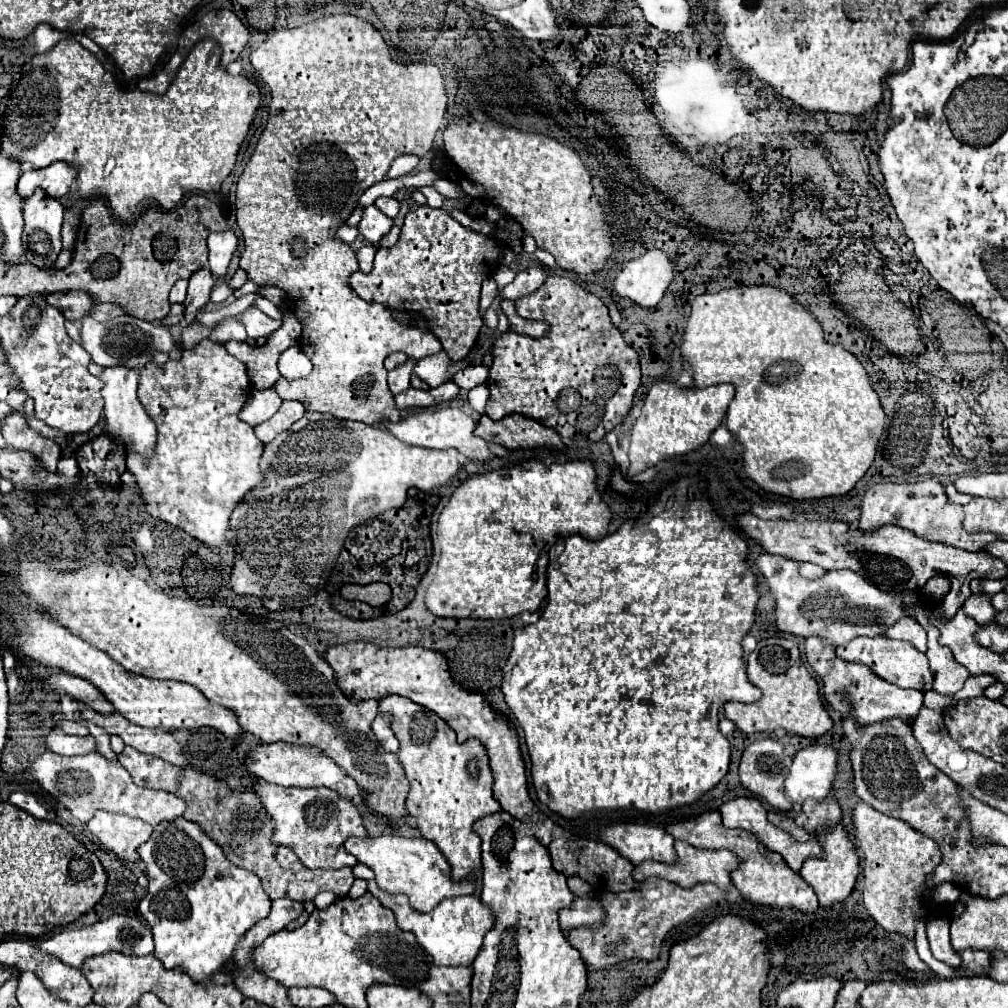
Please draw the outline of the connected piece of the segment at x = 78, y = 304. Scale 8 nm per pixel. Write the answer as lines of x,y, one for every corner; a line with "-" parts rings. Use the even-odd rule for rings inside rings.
48,293
46,297
48,305
54,305
56,309
62,311
62,315
70,321
80,319
80,311
88,311
88,307
92,305
92,299
88,299
88,295
84,293

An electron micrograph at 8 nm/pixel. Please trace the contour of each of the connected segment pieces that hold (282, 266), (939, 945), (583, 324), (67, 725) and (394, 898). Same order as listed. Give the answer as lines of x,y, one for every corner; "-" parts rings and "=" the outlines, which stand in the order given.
330,15
324,19
316,19
308,25
296,27
296,29
282,29
278,33
274,33
268,41
264,41
258,49
254,49
250,53
250,63
256,69
256,73
264,79
264,83
270,87
272,93
272,103
270,103
270,111
268,111
268,123
258,139
258,145
244,169
244,173
238,179
238,187
236,187
236,221
238,227
244,235
244,253
240,255
240,267
248,273
248,279
258,283
258,285
276,285
280,289
284,289
288,293
290,299
290,309
296,313
296,317
302,323
302,335
300,335
300,345
302,351
310,357
310,361
314,363
314,369
308,377
304,379
296,379
296,381
286,381
284,377
278,379
278,383
274,385
276,393
282,399
296,399
304,405
306,411
318,411
318,413
330,413
336,419
346,419
346,421
362,421
366,425
382,425
384,421
392,421
398,423
400,421
400,411
394,405
394,395
388,389
386,383
386,367
384,367
384,359
386,355
394,353
394,351
402,351
412,359
422,359
422,357
430,357
430,355
438,355
442,351
440,341
430,333
430,331
420,331
416,327
410,325
402,325
392,317
392,311
384,305
378,303
366,303
364,299
360,299
350,287
348,287
348,275
358,271
358,261
356,255
352,251
350,245
338,241
334,237
336,229
346,221
346,217
356,209
356,199
374,183
380,183
390,167
390,163
402,155
402,153
414,154
422,157
432,148
432,141
436,131
442,125
442,119
446,115
446,93
444,93
444,83
442,83
442,75
440,69
432,63
396,63
392,61
388,47
382,39
382,35
364,19
358,19
354,15
=
932,919
926,925
928,931
928,941
930,941
930,951
936,959
948,963
950,967
958,969
960,967
960,955
954,953
954,949
950,947
950,933
948,933
948,919
=
548,277
540,289
516,301
516,311
526,319
540,319
550,323
548,337
530,339
522,335
500,335
492,345
494,367
490,367
490,399
486,405
486,415
494,421
504,419
506,415
520,413
536,421
542,419
544,425
558,429
562,437
576,441
600,441
610,433
622,419
630,413
632,397
640,385
640,363
638,353
628,347
620,331
612,329
608,317
608,307
592,293
584,291
578,283
566,277
=
60,719
60,721
56,721
56,725
58,725
60,729
64,729
64,733
68,733
68,735
78,735
78,737
84,737
84,735
88,735
88,729
86,729
84,725
76,723
76,721
=
368,881
368,891
376,899
380,899
380,903
384,903
386,907
390,907
394,911
398,927
414,933
420,947
428,955
432,955
434,963
440,967
456,967
456,965
468,967
468,965
472,965
472,961
476,959
476,955
482,947
482,939
484,939
486,931
494,925
492,911
488,907
484,907
484,903
472,895
444,899
430,913
420,913
410,907
408,897
404,893
388,893
388,891
380,889
376,885
376,881

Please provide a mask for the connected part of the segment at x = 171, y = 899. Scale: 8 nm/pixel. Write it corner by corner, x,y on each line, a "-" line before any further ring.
182,817
174,819
172,823
160,823
160,827
154,827
152,837
140,847
138,853
146,863
146,873
150,879
148,895
140,901
140,913
152,927
156,943
154,957
160,959
166,969
180,967
192,977
194,983
210,979
232,959
234,949
246,931
268,915
270,897
264,893
260,879
252,871
232,865
224,857
222,849
210,837
204,837
200,827
188,823

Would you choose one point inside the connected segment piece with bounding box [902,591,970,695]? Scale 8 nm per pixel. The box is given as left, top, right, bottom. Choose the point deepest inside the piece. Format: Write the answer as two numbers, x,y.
950,676

